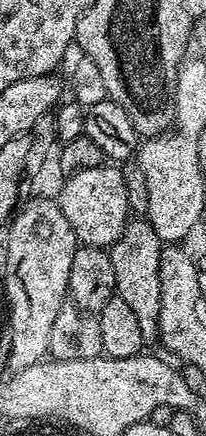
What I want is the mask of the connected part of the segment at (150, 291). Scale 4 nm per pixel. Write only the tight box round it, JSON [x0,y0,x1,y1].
[108,218,164,341]

